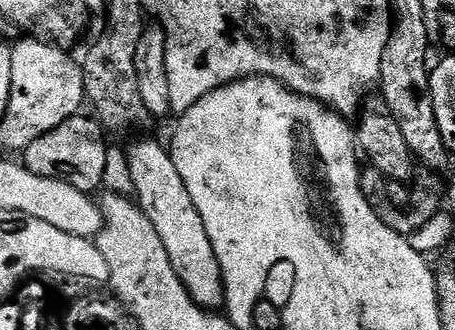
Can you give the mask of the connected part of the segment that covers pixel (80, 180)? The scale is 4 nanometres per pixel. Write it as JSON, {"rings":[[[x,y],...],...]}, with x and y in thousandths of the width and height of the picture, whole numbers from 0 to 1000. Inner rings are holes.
{"rings":[[[169,352],[149,358],[127,388],[84,412],[75,436],[66,436],[48,461],[48,500],[75,533],[110,533],[119,545],[136,545],[171,582],[200,591],[202,576],[218,579],[229,552],[229,524],[237,515],[237,430],[233,397],[209,355]]]}

